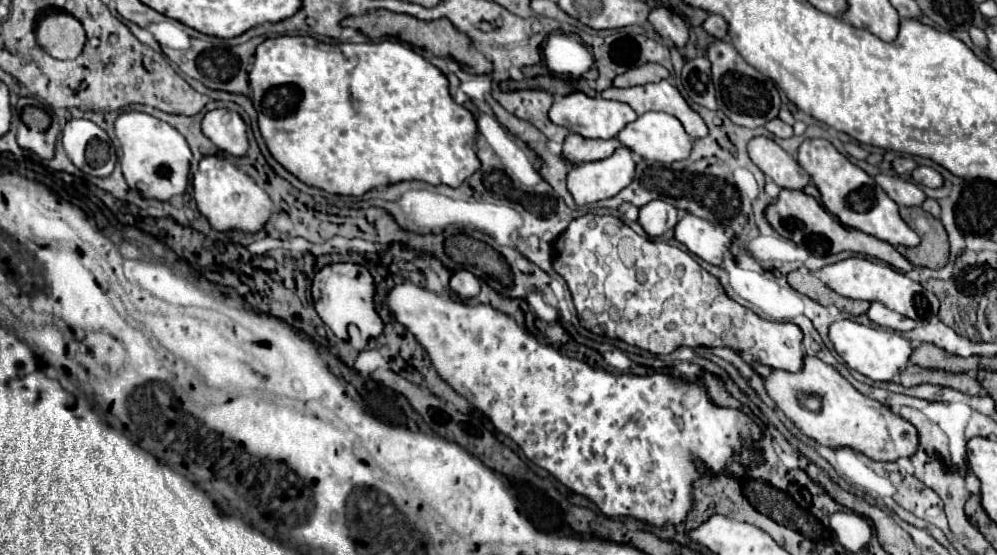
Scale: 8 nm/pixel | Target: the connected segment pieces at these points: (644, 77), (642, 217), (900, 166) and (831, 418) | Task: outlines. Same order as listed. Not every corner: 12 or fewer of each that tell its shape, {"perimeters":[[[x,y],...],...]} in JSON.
{"perimeters":[[[643,64],[623,72],[613,86],[659,82],[669,78],[661,64]],[[663,202],[639,208],[637,222],[651,238],[677,224],[677,208]],[[897,156],[891,168],[899,176],[907,176],[917,162],[907,156]],[[815,356],[763,376],[805,436],[879,462],[917,430]]]}

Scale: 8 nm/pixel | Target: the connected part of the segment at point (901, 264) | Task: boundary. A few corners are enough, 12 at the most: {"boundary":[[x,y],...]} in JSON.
{"boundary":[[813,196],[765,208],[779,236],[813,256],[849,250],[913,268],[891,244],[843,226]]}

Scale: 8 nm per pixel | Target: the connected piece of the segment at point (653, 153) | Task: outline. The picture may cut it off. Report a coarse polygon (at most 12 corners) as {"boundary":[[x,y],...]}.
{"boundary":[[641,114],[617,140],[663,164],[687,158],[693,138],[675,116]]}

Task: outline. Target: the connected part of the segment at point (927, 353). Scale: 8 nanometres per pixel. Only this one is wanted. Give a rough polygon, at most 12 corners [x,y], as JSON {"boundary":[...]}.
{"boundary":[[921,344],[911,362],[921,368],[969,372],[981,368],[979,356],[947,354]]}

